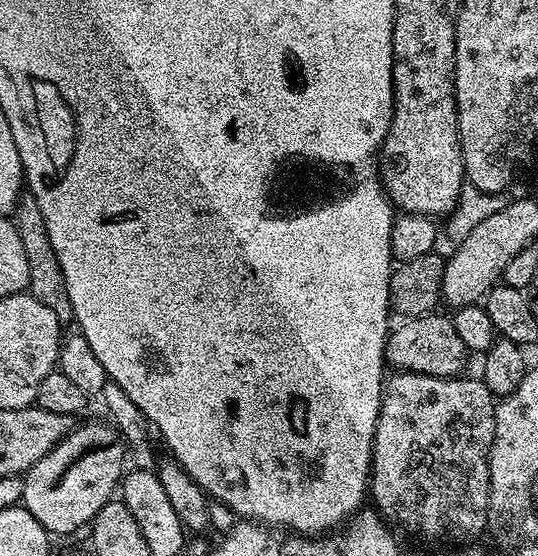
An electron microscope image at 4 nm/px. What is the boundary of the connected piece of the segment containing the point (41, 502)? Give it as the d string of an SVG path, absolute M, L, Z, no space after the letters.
M108 423L74 427L55 450L43 454L43 458L24 473L21 504L46 532L54 537L69 536L81 527L92 525L95 514L103 510L108 500L114 499L126 468L126 445L115 427Z

